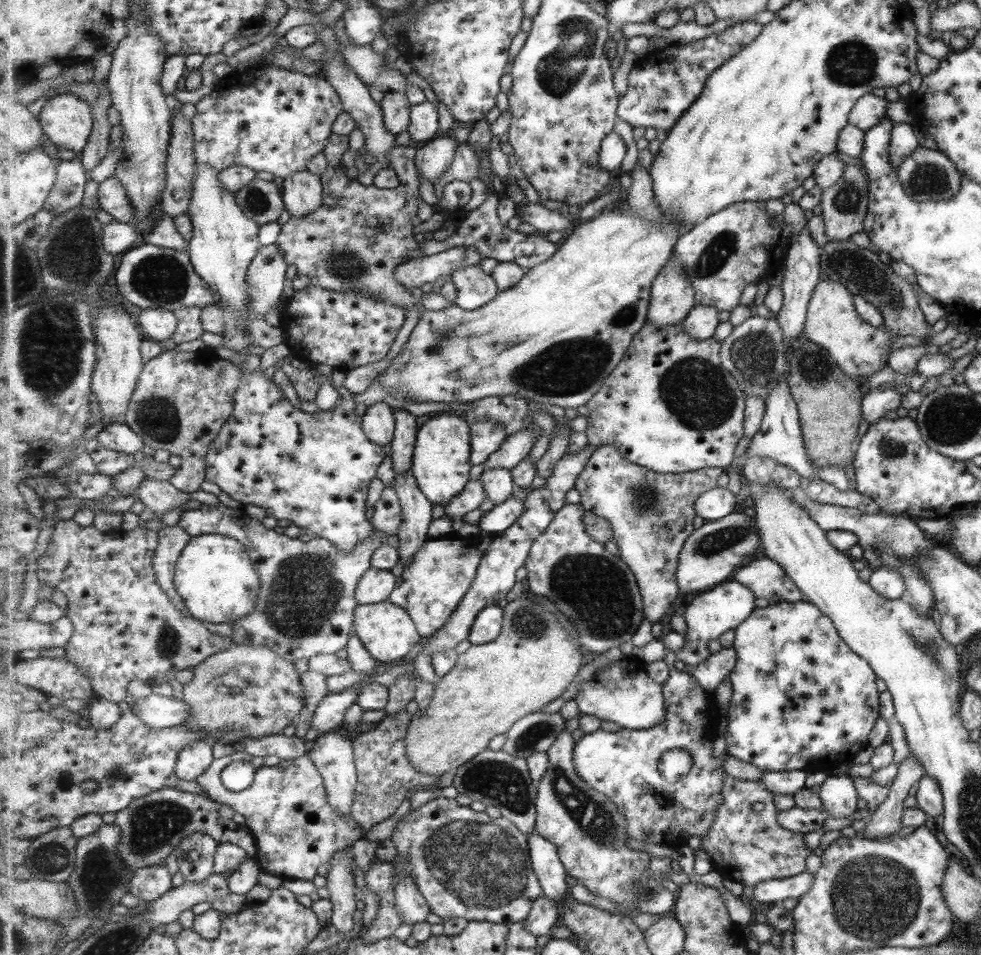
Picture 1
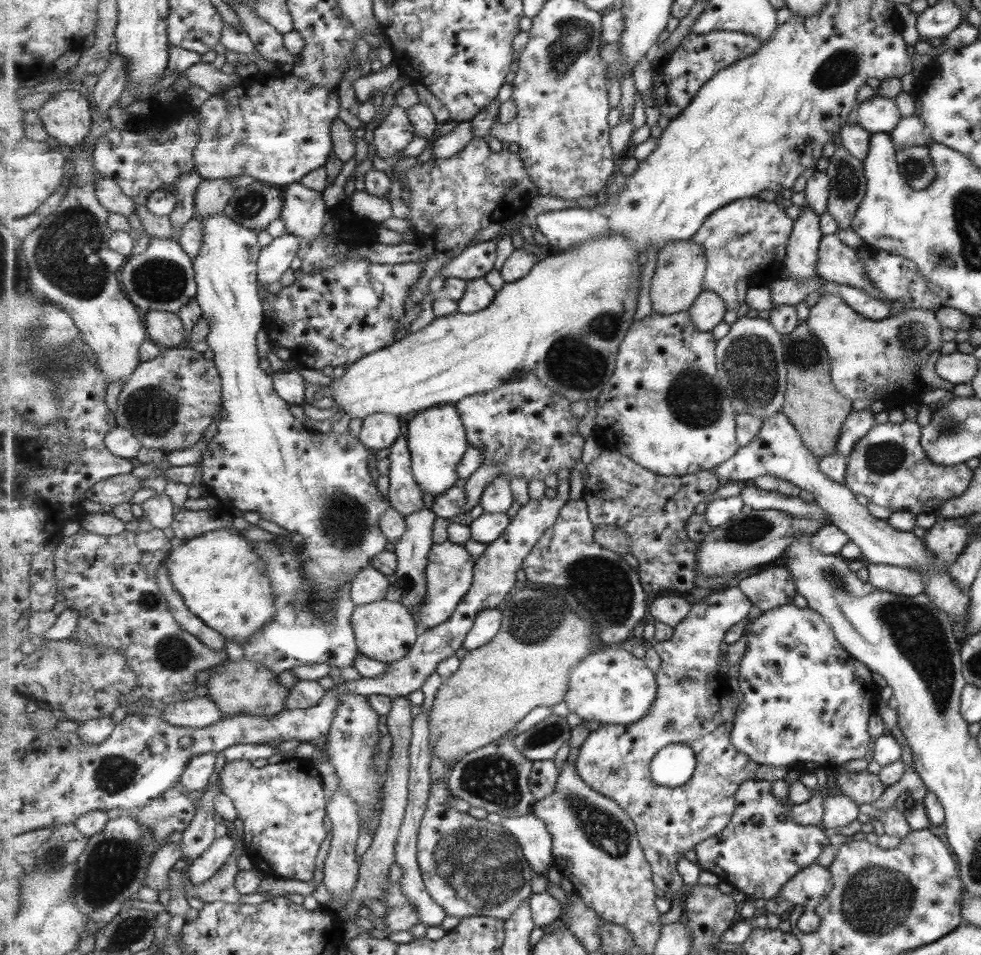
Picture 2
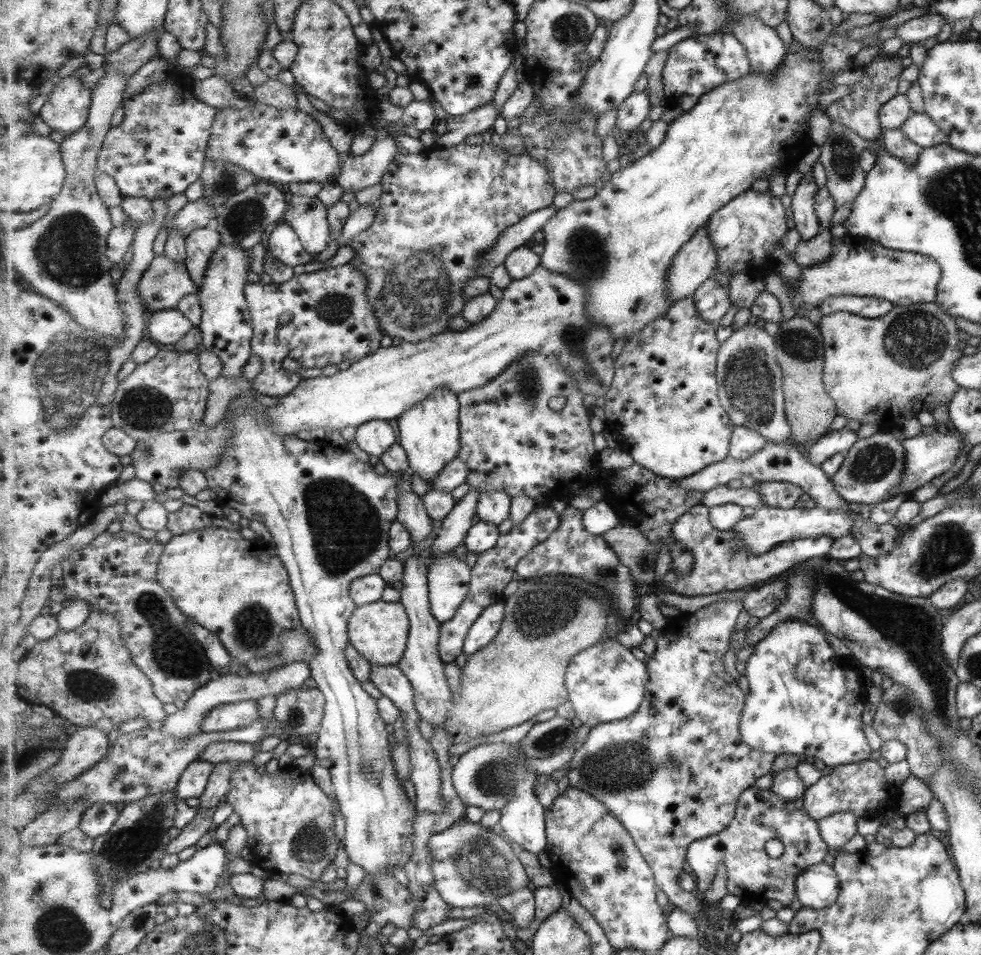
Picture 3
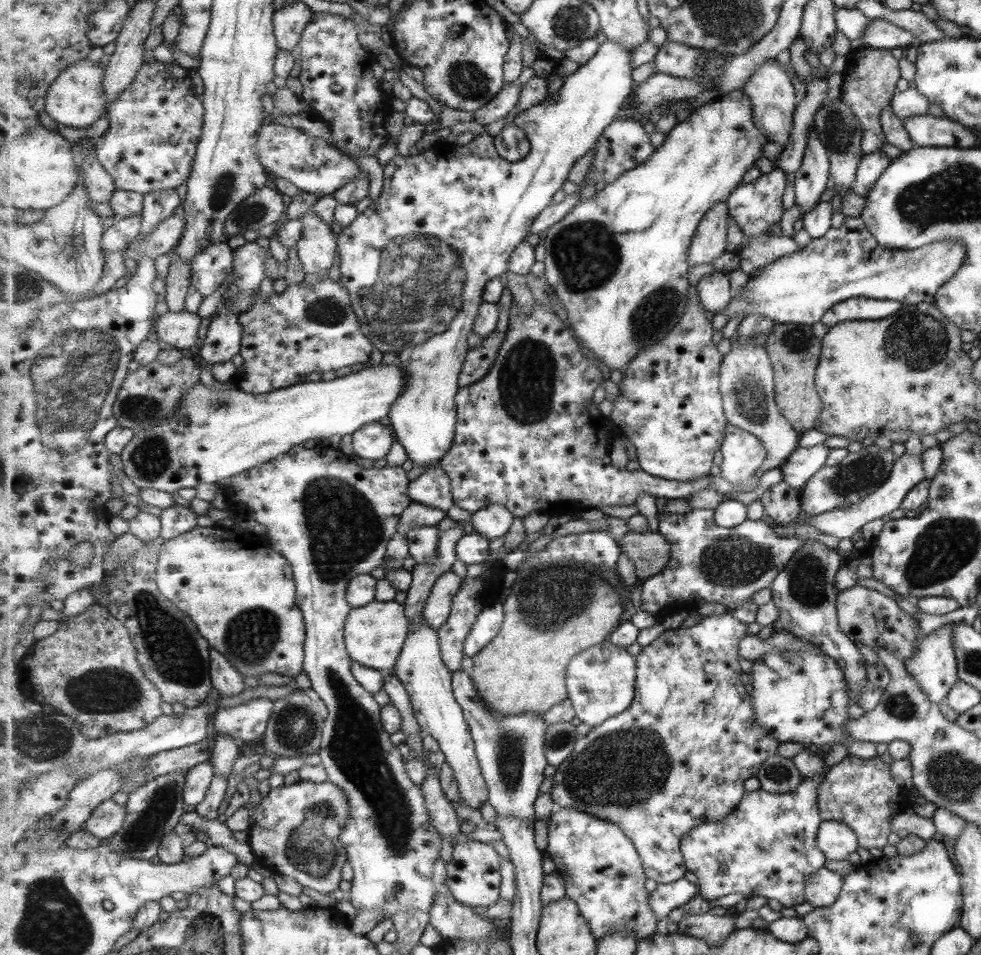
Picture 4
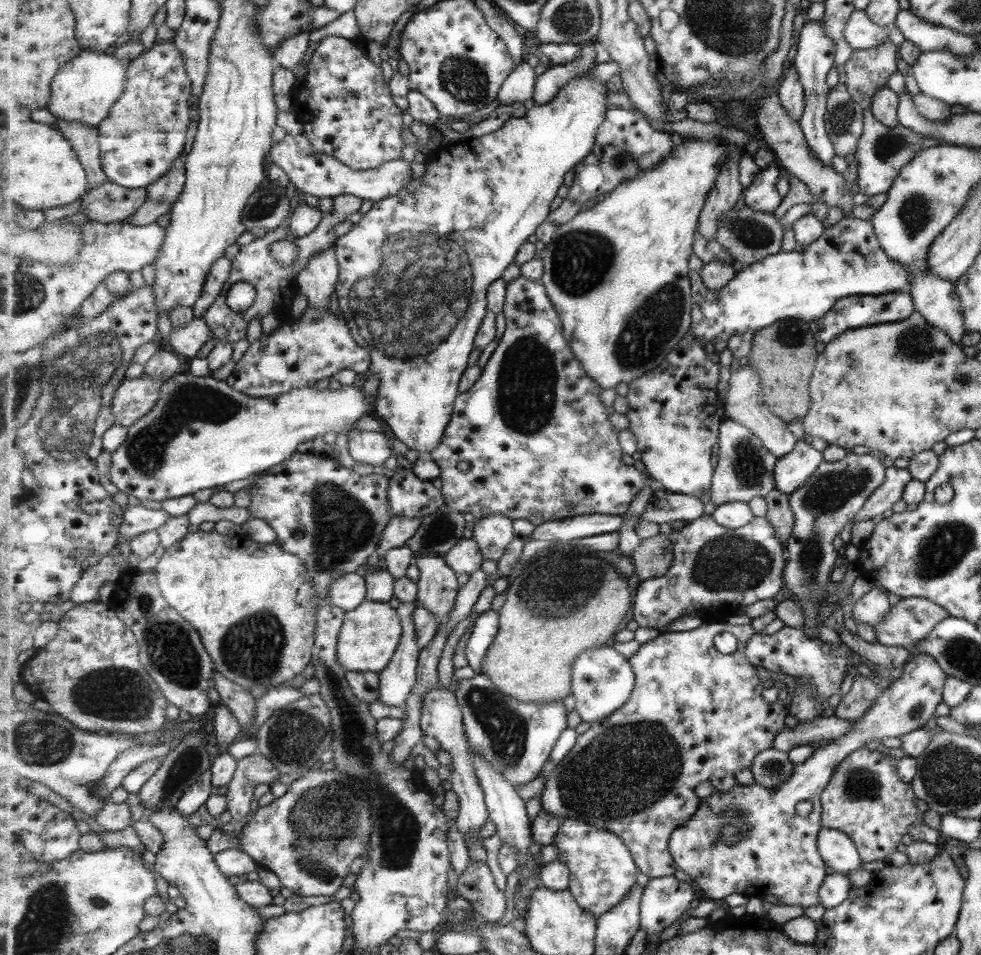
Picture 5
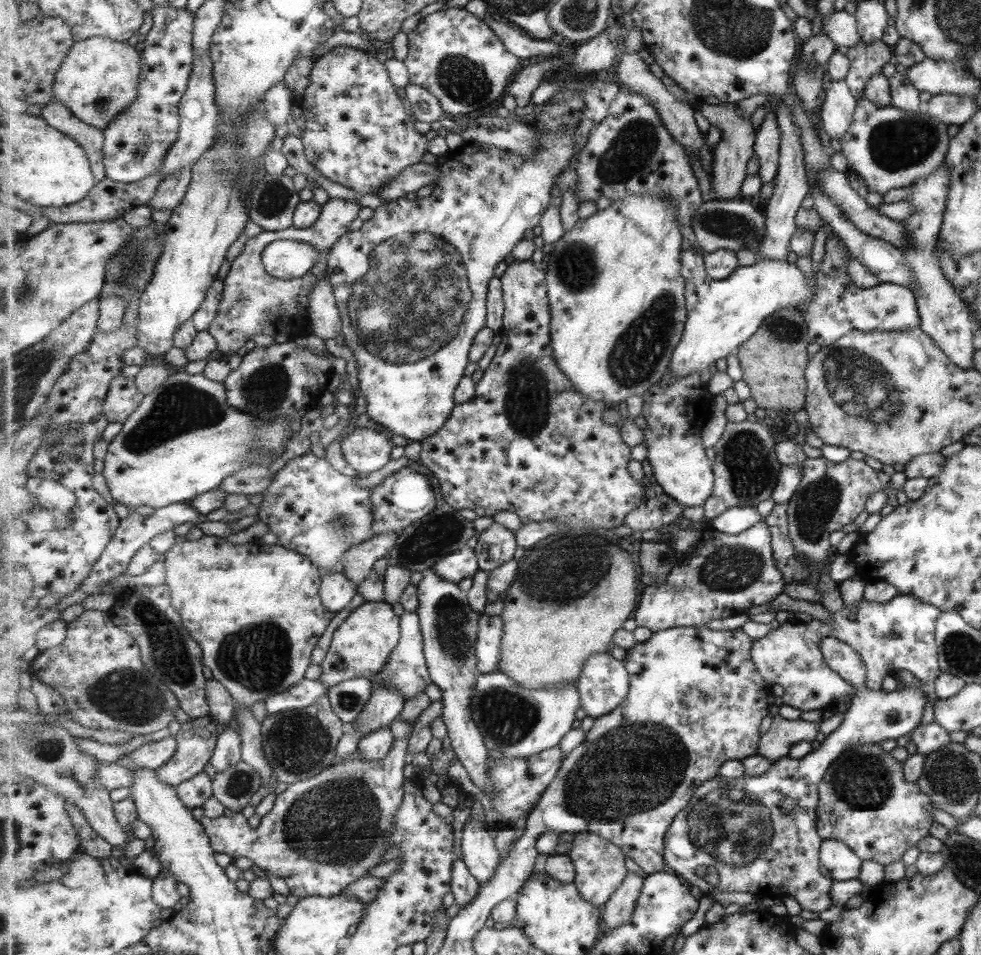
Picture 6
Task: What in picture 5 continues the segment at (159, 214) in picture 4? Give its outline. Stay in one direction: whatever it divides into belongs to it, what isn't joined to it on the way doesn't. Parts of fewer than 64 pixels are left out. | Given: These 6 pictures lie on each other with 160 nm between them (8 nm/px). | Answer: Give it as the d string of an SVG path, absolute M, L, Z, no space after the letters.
M177 159L173 163L171 171L167 172L163 178L156 180L155 183L150 184L148 187L149 198L173 206L184 191L187 179L186 160Z

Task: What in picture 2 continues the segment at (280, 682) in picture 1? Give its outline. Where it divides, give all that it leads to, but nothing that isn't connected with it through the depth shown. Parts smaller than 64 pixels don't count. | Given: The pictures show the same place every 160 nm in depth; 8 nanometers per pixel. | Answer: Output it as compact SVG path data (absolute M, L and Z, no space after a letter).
M244 657L238 662L227 660L221 667L213 668L210 672L211 677L206 682L210 690L209 698L218 704L220 710L226 714L225 717L245 713L268 719L286 709L285 698L289 689L281 687L277 674L261 663Z

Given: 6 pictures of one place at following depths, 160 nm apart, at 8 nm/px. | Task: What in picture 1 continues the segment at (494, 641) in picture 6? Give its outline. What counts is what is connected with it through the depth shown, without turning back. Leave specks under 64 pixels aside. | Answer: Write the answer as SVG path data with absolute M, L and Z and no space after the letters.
M491 605L480 611L468 638L472 645L488 644L499 638L504 627L503 605Z

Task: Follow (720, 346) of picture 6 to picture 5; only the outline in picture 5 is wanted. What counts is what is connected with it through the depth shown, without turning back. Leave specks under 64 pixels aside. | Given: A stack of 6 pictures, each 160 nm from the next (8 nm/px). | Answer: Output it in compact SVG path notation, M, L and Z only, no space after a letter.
M841 216L831 228L825 228L809 246L801 251L781 251L767 258L747 265L736 273L727 286L720 291L710 289L704 283L701 270L691 271L692 280L692 327L690 332L701 344L717 344L721 340L727 342L734 336L763 330L779 319L801 319L810 321L825 315L836 300L846 296L877 296L890 292L908 292L911 288L912 276L905 272L903 264L897 264L880 247L872 232L872 223L855 217Z

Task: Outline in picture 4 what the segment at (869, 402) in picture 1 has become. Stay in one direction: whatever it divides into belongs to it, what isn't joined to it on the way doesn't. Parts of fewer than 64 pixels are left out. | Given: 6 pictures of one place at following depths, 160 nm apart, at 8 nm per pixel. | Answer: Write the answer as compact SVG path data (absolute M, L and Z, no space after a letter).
M823 443L811 448L799 447L791 458L782 464L782 480L801 491L809 479L824 465L829 452L829 448Z

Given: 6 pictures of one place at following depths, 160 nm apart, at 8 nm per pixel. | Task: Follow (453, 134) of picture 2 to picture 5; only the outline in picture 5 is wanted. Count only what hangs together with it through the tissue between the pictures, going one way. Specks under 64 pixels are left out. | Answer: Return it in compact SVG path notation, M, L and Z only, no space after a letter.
M523 60L523 64L516 66L516 69L507 76L505 84L499 90L497 99L501 105L527 102L527 100L534 98L537 79L535 68Z

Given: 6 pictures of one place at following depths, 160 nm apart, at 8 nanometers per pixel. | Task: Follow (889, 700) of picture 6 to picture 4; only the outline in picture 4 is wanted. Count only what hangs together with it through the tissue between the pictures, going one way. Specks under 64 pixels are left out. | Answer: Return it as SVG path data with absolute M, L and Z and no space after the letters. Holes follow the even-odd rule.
M952 623L941 625L927 635L921 635L917 642L917 648L911 659L904 660L905 672L912 676L914 682L925 698L933 704L938 704L939 700L948 694L953 683L959 678L956 675L956 652L953 650ZM826 766L823 767L825 769L818 775L804 778L803 782L786 796L747 791L740 806L725 819L705 821L682 838L681 850L685 858L685 867L698 878L700 897L711 901L729 894L741 893L746 899L759 896L777 900L786 908L808 902L805 896L807 881L815 871L824 866L827 859L821 850L817 849L816 844L816 832L823 821L817 804L817 795L828 771ZM721 863L726 867L723 873L721 873Z

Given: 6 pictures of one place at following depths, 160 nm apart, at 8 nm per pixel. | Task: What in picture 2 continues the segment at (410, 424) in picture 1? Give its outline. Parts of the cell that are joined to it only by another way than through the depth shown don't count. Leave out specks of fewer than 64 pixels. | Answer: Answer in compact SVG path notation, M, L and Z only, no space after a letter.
M402 435L390 449L389 458L392 462L389 471L388 499L391 507L403 517L425 508L423 491L415 478L412 469L412 455L409 451L409 438Z

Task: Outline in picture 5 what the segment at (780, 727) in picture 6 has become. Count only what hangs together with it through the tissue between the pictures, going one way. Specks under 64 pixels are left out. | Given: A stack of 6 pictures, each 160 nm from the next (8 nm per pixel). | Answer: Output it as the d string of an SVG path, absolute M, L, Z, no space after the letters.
M834 715L819 717L812 721L799 723L794 728L785 727L774 740L774 747L783 752L791 752L796 746L808 745L809 742L827 742L844 735L854 721L837 719Z

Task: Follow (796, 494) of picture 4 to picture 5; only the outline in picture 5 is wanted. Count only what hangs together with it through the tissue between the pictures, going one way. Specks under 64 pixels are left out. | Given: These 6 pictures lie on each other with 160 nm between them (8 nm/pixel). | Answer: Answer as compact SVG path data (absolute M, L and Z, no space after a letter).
M776 488L766 496L766 500L769 506L766 518L776 529L781 544L786 546L795 528L795 513L791 509L790 495Z

